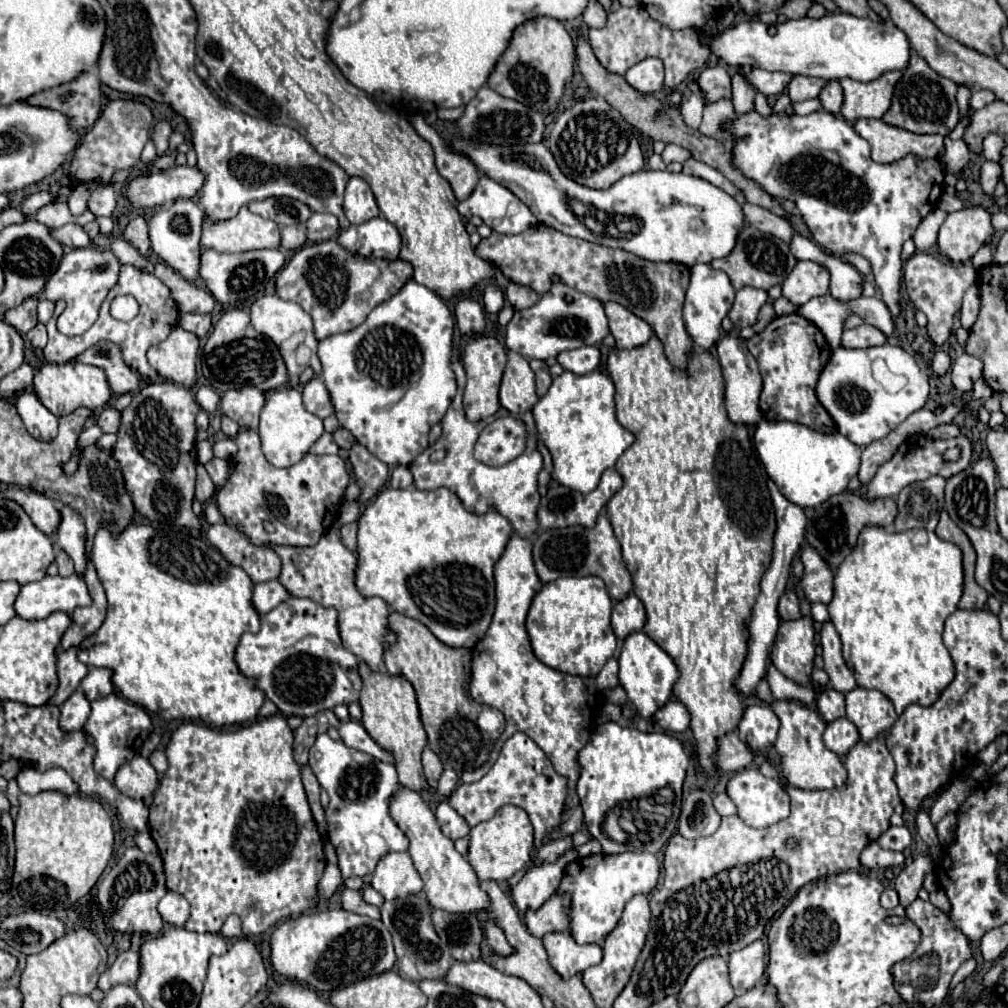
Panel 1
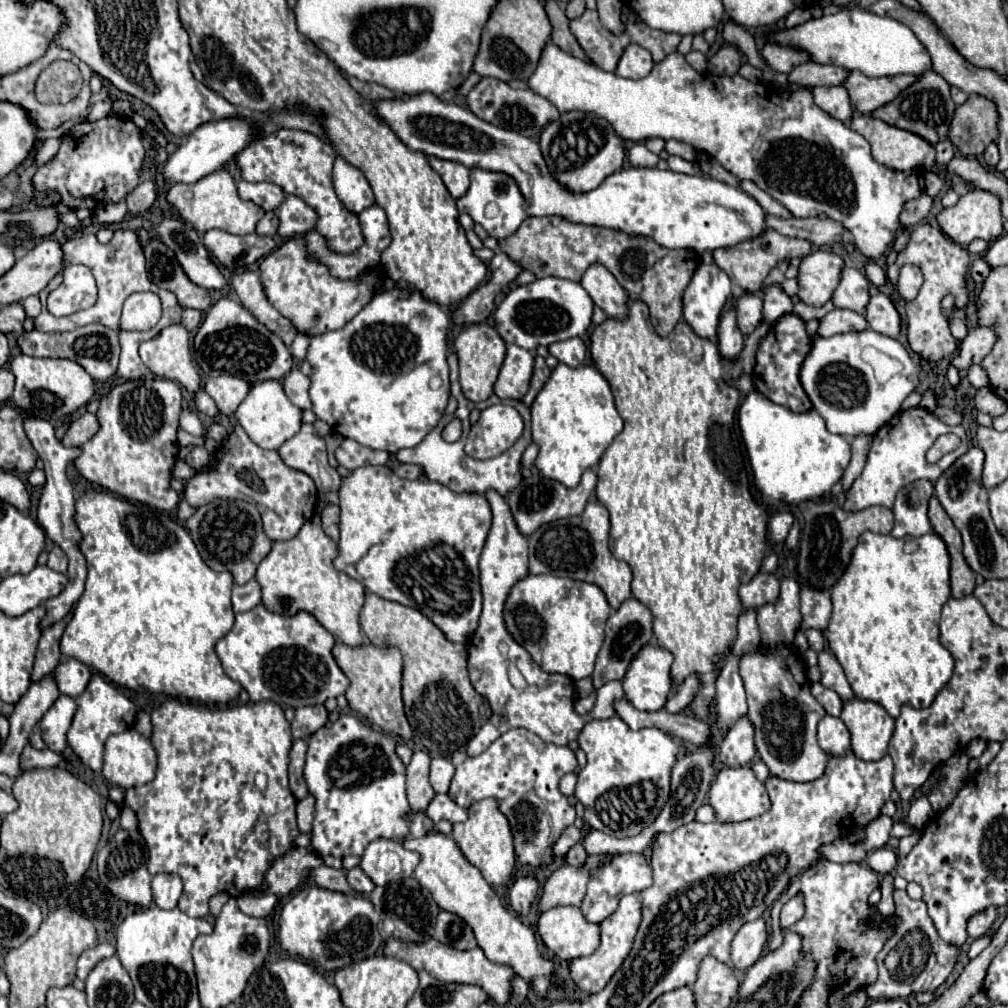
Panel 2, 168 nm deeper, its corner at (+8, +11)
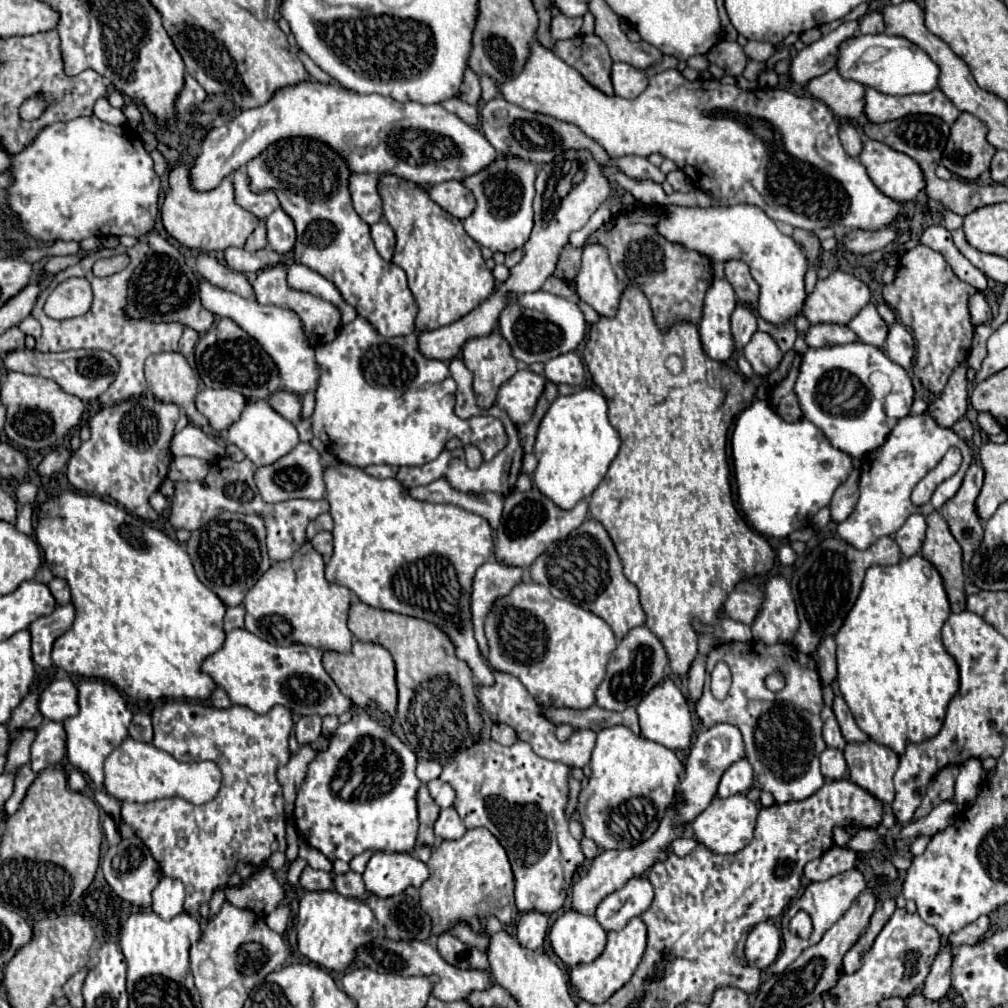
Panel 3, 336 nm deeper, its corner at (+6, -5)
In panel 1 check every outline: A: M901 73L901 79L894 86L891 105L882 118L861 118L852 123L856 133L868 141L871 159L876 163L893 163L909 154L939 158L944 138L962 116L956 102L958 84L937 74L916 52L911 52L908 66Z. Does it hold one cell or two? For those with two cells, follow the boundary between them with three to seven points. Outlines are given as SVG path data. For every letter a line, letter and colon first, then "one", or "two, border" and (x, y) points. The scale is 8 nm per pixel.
A: two, border (880, 118), (889, 124), (916, 133), (937, 133), (944, 137)

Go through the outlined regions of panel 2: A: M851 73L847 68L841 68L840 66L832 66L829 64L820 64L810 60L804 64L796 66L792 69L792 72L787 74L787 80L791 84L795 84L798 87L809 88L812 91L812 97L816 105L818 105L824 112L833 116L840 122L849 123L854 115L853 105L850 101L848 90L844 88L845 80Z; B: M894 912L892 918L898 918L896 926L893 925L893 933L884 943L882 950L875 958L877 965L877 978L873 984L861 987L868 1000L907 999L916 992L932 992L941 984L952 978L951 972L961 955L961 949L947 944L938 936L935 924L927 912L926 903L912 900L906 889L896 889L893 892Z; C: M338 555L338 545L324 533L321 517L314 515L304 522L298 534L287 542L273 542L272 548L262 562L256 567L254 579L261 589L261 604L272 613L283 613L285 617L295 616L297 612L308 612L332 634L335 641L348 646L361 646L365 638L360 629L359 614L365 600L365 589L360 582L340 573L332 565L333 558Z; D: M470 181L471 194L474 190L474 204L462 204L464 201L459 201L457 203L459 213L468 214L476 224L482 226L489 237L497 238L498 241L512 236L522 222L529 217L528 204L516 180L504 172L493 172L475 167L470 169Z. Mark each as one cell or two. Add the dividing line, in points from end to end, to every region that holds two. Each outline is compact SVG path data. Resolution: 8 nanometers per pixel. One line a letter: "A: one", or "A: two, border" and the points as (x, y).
A: two, border (843, 85), (816, 85), (811, 89)
B: one
C: one
D: one

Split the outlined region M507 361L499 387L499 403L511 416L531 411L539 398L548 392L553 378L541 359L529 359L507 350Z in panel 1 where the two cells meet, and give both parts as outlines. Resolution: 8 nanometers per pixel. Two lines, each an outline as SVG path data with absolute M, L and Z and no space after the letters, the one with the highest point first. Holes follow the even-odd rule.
M507 350L507 361L499 387L499 403L511 416L531 411L539 401L535 389L535 376L529 358Z
M529 359L530 368L535 376L535 389L536 393L541 398L548 392L550 384L552 384L553 378L550 376L548 365L541 359Z

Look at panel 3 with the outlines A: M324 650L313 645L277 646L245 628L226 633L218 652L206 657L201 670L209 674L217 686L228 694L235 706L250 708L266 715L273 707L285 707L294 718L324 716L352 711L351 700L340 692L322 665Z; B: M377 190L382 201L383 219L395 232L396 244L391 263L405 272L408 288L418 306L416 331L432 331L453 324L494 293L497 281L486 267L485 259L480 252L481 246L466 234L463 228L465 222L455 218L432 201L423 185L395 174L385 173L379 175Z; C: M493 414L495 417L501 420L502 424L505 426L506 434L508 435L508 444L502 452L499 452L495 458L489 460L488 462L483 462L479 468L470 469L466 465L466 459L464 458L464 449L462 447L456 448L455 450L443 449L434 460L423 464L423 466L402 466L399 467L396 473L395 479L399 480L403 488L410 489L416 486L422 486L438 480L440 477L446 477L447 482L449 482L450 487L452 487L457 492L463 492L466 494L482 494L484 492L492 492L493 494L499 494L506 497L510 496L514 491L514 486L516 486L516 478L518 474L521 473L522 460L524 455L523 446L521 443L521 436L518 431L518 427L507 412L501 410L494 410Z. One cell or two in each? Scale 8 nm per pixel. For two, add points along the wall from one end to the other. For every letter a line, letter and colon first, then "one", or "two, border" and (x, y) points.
A: one
B: one
C: one

